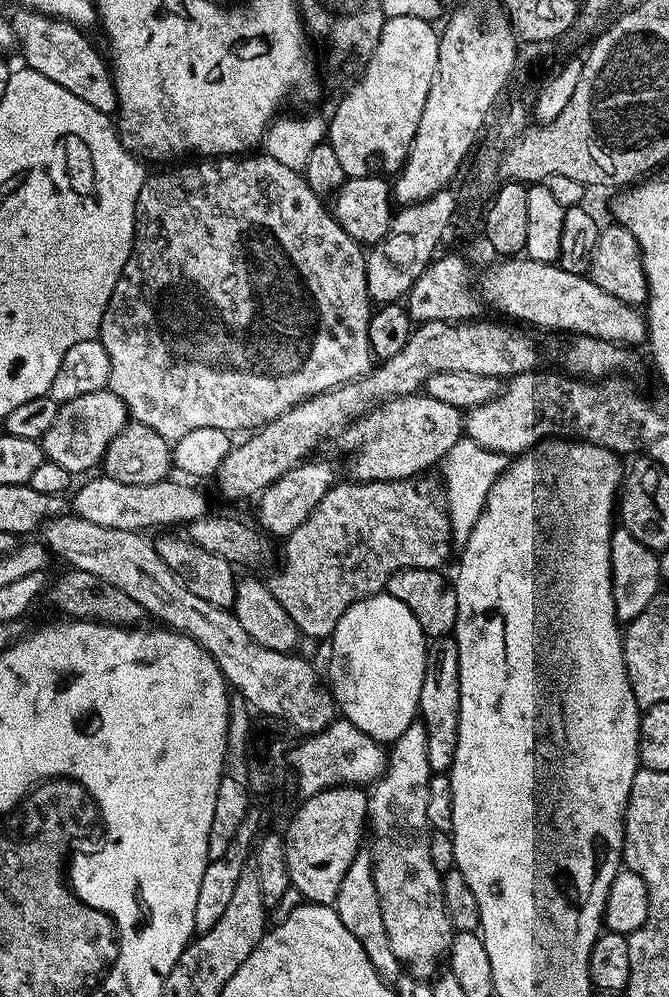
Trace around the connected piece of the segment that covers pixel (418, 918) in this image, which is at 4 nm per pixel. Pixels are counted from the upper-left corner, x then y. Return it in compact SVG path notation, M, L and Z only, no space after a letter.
M414 722L406 726L404 733L392 741L387 757L388 766L383 776L375 781L368 798L374 886L378 886L382 923L386 925L386 934L390 938L390 947L394 949L394 954L398 954L407 975L431 981L441 971L442 961L447 957L448 948L452 945L454 929L444 901L442 873L434 866L434 862L430 862L430 825L426 814L426 802L430 800L428 784L434 774L430 770L430 761L426 759L426 730L423 724Z

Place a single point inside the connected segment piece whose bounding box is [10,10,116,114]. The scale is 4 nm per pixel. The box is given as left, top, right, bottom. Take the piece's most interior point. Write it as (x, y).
(55, 48)

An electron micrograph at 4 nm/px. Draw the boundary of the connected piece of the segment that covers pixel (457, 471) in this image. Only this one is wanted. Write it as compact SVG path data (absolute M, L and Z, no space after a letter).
M462 438L458 442L454 442L454 446L450 446L450 454L444 456L438 471L440 471L441 478L444 479L442 503L447 511L448 521L452 527L453 545L463 546L470 538L470 530L474 530L474 522L478 522L478 518L486 506L486 498L490 494L490 486L494 486L494 482L503 474L509 463L509 457L503 456L501 452L486 450L482 446L478 446L478 442L467 438Z

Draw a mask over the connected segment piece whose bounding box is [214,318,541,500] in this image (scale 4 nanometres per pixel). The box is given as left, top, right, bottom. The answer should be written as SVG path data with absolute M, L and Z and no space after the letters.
M477 318L475 320L462 320L459 322L453 322L450 320L431 320L425 324L417 323L412 329L412 333L406 342L406 346L402 346L402 350L398 350L398 354L394 354L394 358L377 363L371 372L367 372L365 376L360 376L358 379L350 381L349 384L343 384L337 388L331 388L328 392L323 392L317 396L312 396L309 400L303 400L300 404L295 404L293 408L286 410L286 414L282 414L278 418L274 418L271 420L271 422L269 422L269 424L265 424L262 428L255 429L251 435L249 435L247 438L244 438L249 438L249 440L244 440L240 445L237 443L235 446L230 448L229 453L225 456L225 460L221 463L220 468L215 472L214 482L216 482L217 486L220 487L221 494L224 495L228 500L236 500L239 498L239 496L252 496L252 498L259 497L260 493L263 492L265 488L269 488L270 485L275 482L275 480L282 478L282 474L286 474L289 470L291 470L291 468L297 468L299 464L303 464L305 460L309 459L309 457L315 453L312 451L314 451L315 448L323 442L323 440L328 440L331 438L331 436L332 439L339 437L340 433L343 432L344 429L348 427L348 425L354 423L358 417L365 416L366 413L372 412L374 409L376 409L377 406L386 403L388 400L393 400L393 398L396 396L410 396L419 393L421 389L423 389L426 381L429 380L429 378L434 374L442 374L446 370L459 370L459 372L465 374L482 374L483 376L489 376L490 378L504 382L511 377L522 374L523 372L535 372L541 367L540 352L538 349L536 349L536 344L534 341L527 340L527 338L524 337L520 332L515 332L515 330L511 328L511 326L513 327L511 323L502 322L506 324L495 324L495 322L492 320L484 319L485 318Z

